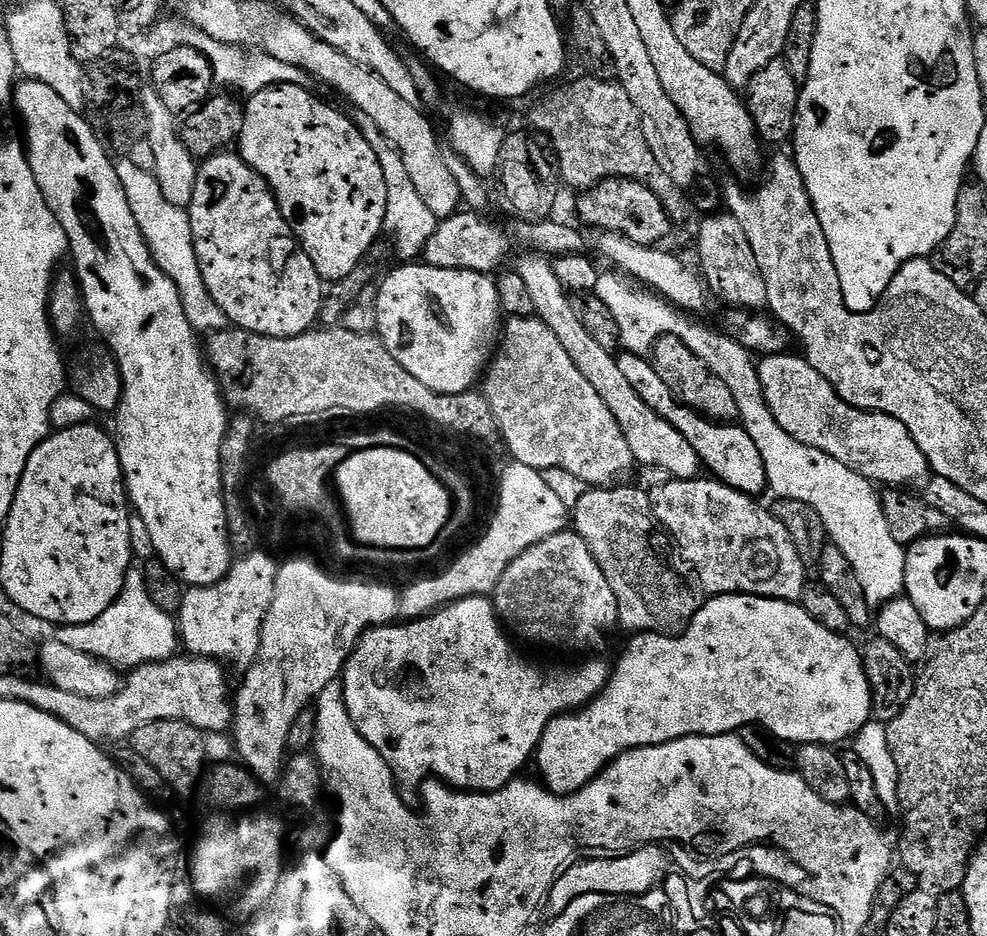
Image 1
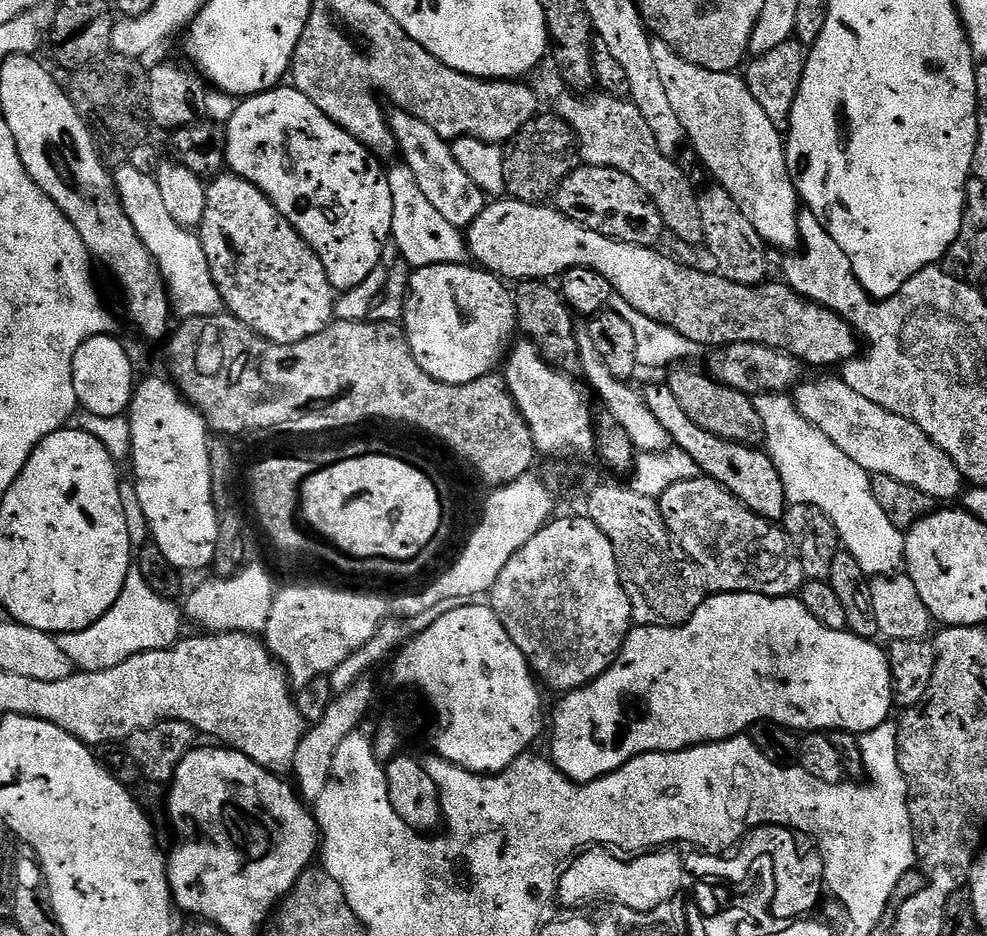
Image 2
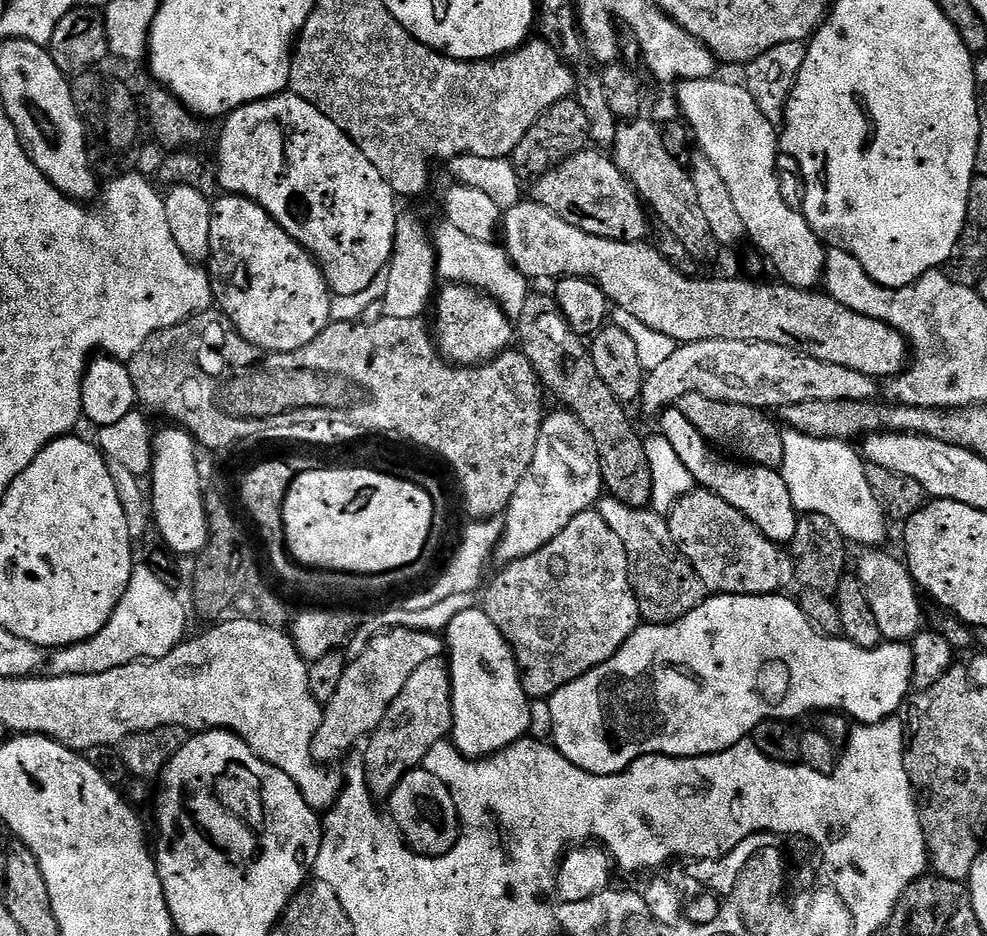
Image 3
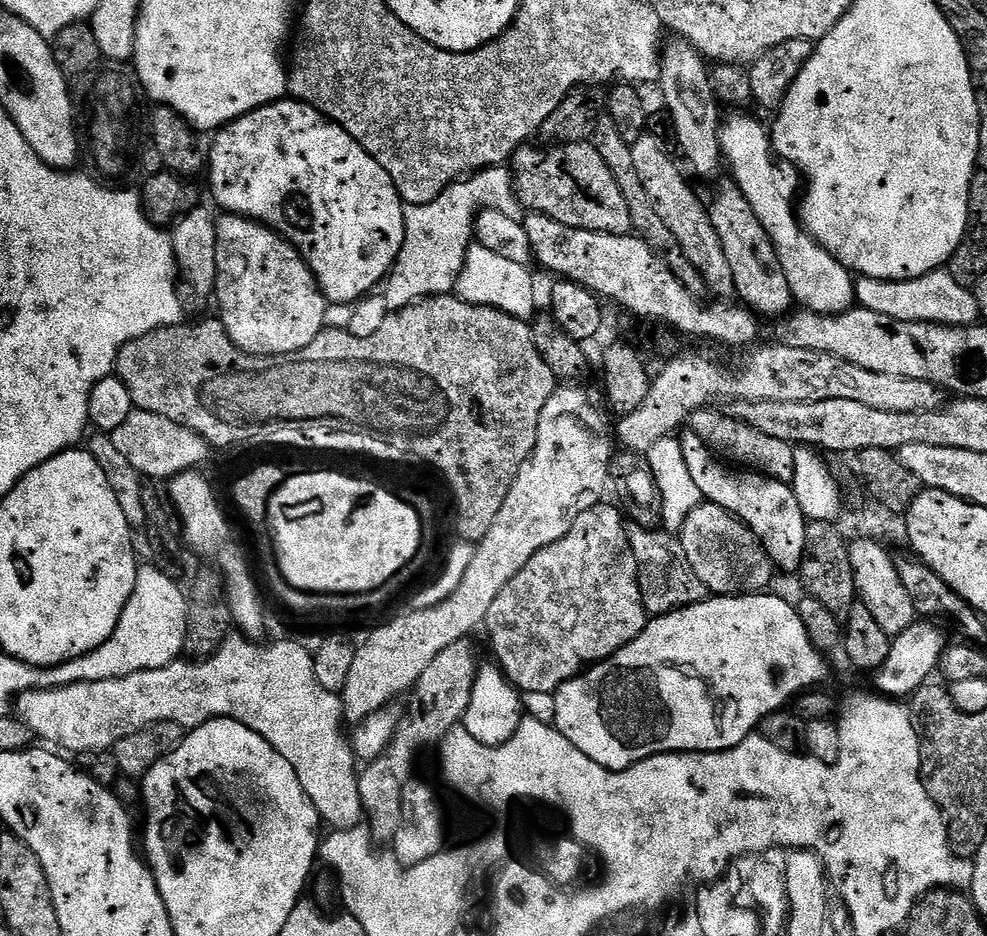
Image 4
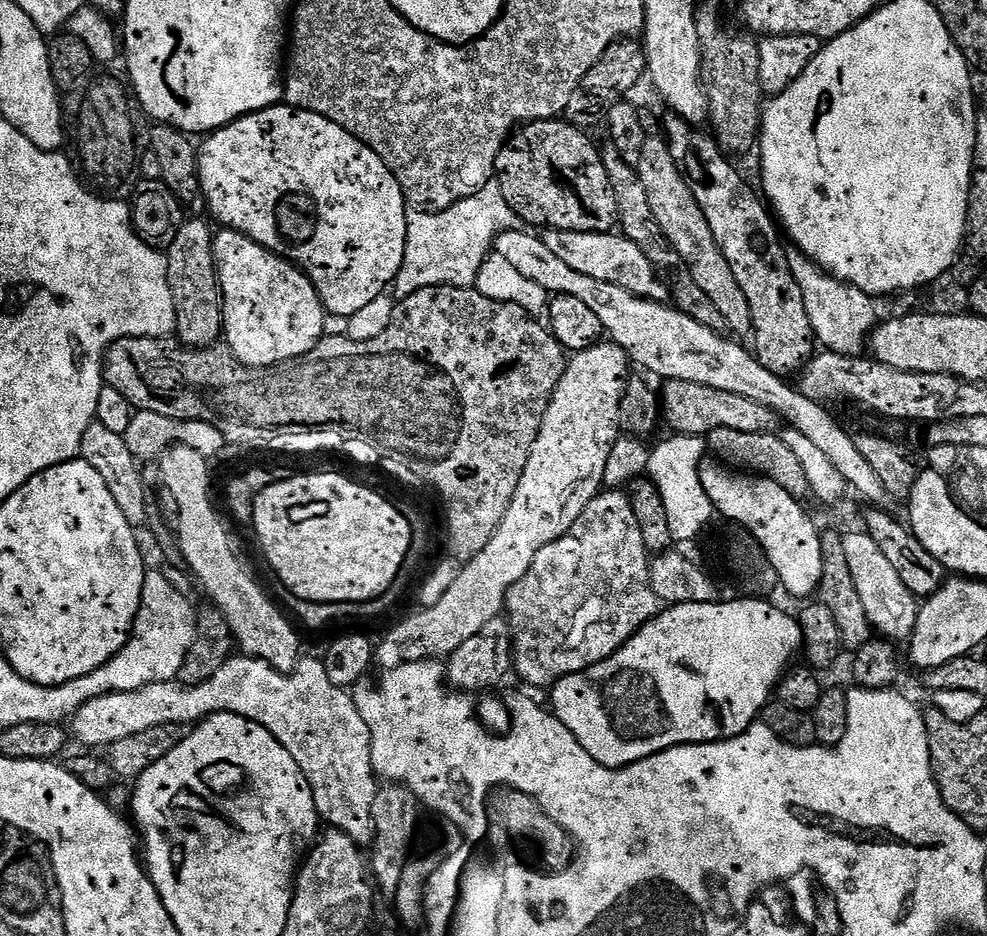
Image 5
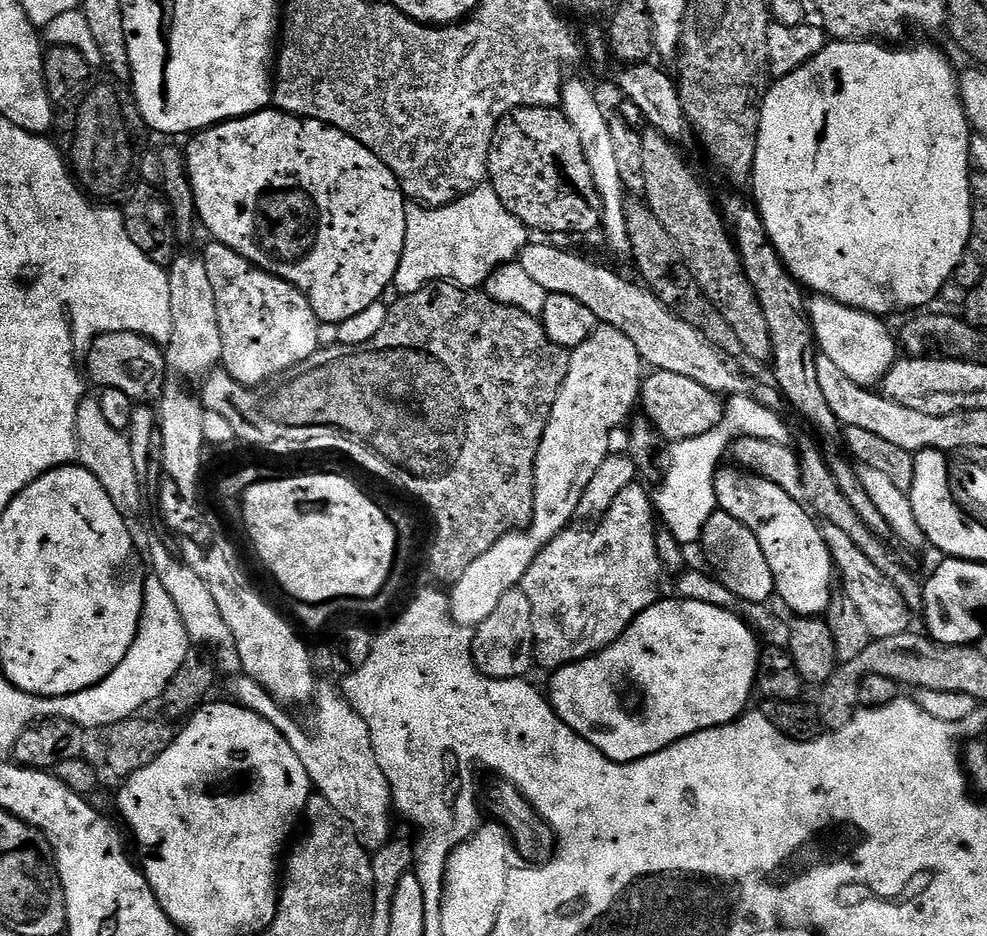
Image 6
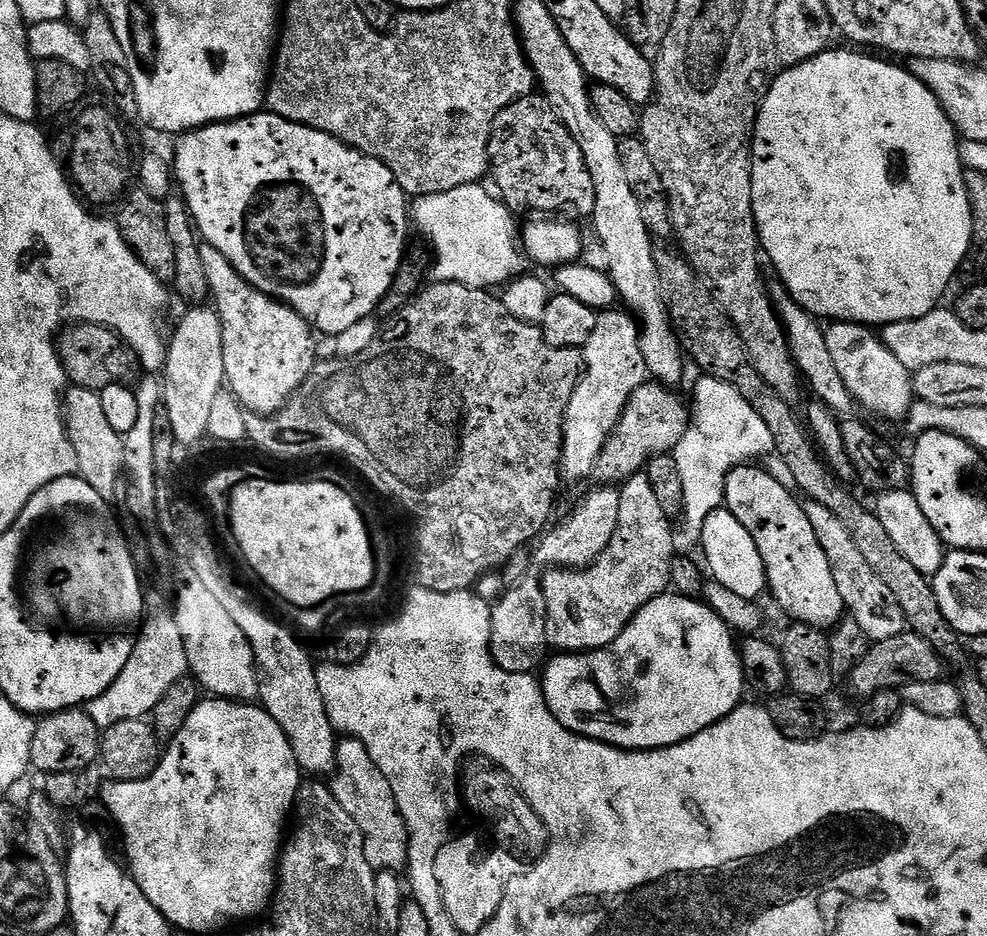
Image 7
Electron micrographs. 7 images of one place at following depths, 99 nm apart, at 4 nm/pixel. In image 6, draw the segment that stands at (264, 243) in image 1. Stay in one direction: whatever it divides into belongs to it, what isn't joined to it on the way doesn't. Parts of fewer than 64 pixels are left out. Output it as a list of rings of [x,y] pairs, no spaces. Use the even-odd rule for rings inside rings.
[[[208,242],[208,245],[204,248],[204,252],[202,251],[202,259],[206,266],[206,274],[210,274],[210,286],[214,286],[214,298],[218,302],[218,326],[222,330],[223,371],[229,372],[238,382],[249,386],[259,386],[283,376],[285,372],[289,372],[294,366],[306,362],[306,358],[310,358],[315,354],[317,348],[320,347],[318,342],[318,328],[321,323],[316,319],[316,315],[308,299],[305,298],[293,284],[286,282],[282,278],[278,278],[274,274],[270,274],[266,270],[262,270],[258,266],[254,266],[246,258],[242,258],[242,254],[230,250],[230,246],[226,246],[225,244]]]

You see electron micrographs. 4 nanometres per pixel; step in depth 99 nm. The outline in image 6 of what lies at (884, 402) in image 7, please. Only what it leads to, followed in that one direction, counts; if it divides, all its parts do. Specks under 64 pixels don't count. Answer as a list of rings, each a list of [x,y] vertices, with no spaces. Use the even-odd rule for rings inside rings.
[[[813,295],[807,305],[819,355],[830,358],[830,362],[836,363],[846,373],[846,378],[858,382],[863,388],[879,385],[898,359],[898,340],[894,332],[884,325],[887,323],[879,316],[825,296]]]

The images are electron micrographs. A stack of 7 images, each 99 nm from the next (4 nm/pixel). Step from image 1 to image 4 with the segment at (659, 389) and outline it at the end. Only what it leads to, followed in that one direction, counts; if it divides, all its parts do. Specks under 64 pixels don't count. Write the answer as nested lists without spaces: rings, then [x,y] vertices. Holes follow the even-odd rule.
[[[684,430],[679,433],[678,439],[682,458],[686,458],[686,470],[690,470],[690,478],[694,486],[698,486],[701,497],[707,503],[722,506],[722,510],[730,510],[730,514],[737,516],[760,539],[761,546],[779,571],[781,568],[784,572],[799,573],[804,563],[808,520],[802,506],[798,506],[792,485],[754,471],[737,470],[721,462],[702,438],[698,438],[698,434]]]

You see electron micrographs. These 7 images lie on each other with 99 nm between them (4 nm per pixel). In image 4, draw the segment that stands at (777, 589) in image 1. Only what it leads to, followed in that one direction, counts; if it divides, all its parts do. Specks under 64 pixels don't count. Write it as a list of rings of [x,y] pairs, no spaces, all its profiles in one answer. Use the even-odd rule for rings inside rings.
[[[701,502],[697,508],[690,510],[678,535],[682,542],[682,550],[686,550],[686,558],[690,558],[690,566],[694,566],[694,574],[702,578],[712,596],[760,594],[767,589],[764,587],[772,580],[774,565],[761,546],[760,539],[737,516],[730,514],[730,510],[722,510],[722,506]]]

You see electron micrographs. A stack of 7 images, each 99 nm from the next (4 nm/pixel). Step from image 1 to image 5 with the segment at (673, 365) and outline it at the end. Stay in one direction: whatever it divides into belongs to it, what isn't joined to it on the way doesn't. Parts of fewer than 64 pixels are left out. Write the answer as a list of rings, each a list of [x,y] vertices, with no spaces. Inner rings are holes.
[[[719,427],[707,434],[706,444],[715,459],[735,471],[766,477],[767,480],[776,482],[791,497],[799,500],[803,499],[804,495],[806,497],[809,495],[810,486],[806,482],[806,472],[802,467],[802,462],[795,457],[795,453],[791,452],[790,446],[782,442],[777,433],[751,434],[743,433],[742,430]]]

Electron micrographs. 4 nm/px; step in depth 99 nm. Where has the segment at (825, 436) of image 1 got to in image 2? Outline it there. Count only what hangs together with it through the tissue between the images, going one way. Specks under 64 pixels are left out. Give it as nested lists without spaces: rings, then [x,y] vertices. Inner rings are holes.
[[[843,379],[806,380],[797,383],[794,389],[794,401],[802,418],[822,430],[822,434],[826,434],[846,458],[854,458],[862,470],[872,476],[886,474],[898,478],[898,482],[906,482],[906,486],[914,486],[938,502],[952,502],[956,495],[956,499],[961,495],[966,481],[958,466],[954,466],[952,459],[917,424],[890,410],[882,410],[882,406],[870,402],[870,398],[862,398],[862,394],[850,390]]]

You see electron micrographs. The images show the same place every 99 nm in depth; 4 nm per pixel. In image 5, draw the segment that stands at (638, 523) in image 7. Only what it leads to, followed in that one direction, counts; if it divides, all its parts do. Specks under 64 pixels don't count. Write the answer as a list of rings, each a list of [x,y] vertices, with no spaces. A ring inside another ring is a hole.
[[[620,490],[601,491],[599,496],[592,499],[590,506],[586,506],[586,510],[582,510],[578,522],[574,522],[574,526],[570,526],[568,533],[562,538],[550,542],[550,546],[542,546],[542,550],[538,550],[538,554],[534,554],[534,562],[530,562],[530,570],[526,574],[522,574],[522,578],[518,578],[518,582],[514,582],[514,586],[510,586],[503,615],[506,617],[506,624],[511,632],[512,666],[515,675],[520,675],[532,688],[548,690],[562,677],[581,672],[606,658],[610,658],[643,624],[653,620],[661,611],[660,599],[650,586],[649,563],[650,555],[646,546],[643,545],[642,531],[638,528],[638,521],[634,516],[634,509],[629,497]]]

